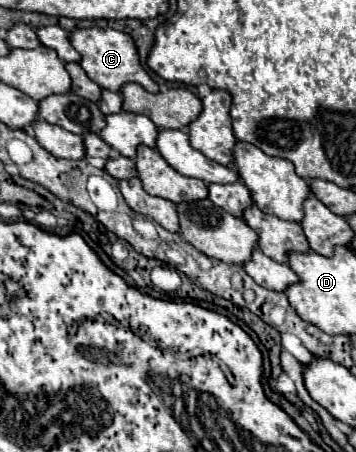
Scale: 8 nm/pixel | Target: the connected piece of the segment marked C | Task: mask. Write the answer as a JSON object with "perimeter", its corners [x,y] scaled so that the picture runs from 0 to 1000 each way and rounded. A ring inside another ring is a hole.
{"perimeter":[[[244,62],[244,66],[211,66],[199,71],[199,97],[211,102],[211,111],[228,119],[228,150],[244,159],[244,168],[272,181],[284,195],[312,199],[312,204],[334,204],[334,195],[346,195],[346,186],[357,181],[385,181],[396,186],[407,199],[419,204],[447,204],[441,181],[419,168],[419,159],[396,146],[390,133],[390,111],[379,88],[334,66],[317,62]]]}

